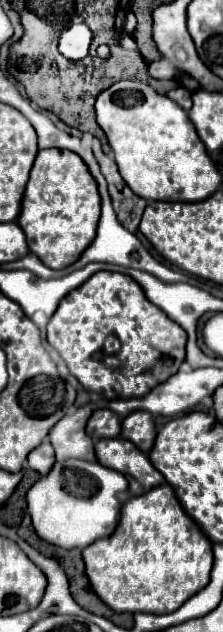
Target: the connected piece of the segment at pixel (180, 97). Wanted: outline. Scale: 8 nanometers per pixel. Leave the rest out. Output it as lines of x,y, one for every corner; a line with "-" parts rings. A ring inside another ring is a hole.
176,87
176,89
168,91
168,97
170,97
172,101
176,101
184,111
190,111
190,107
192,107
192,97
190,97
190,91
188,91
188,89

